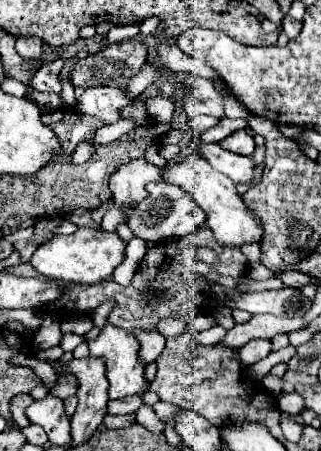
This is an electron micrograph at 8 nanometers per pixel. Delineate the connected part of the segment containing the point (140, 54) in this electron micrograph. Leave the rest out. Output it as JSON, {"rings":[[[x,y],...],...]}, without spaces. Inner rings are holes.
{"rings":[[[136,39],[112,43],[94,55],[80,59],[68,79],[74,87],[98,87],[98,85],[128,85],[128,81],[146,63],[146,47]]]}

